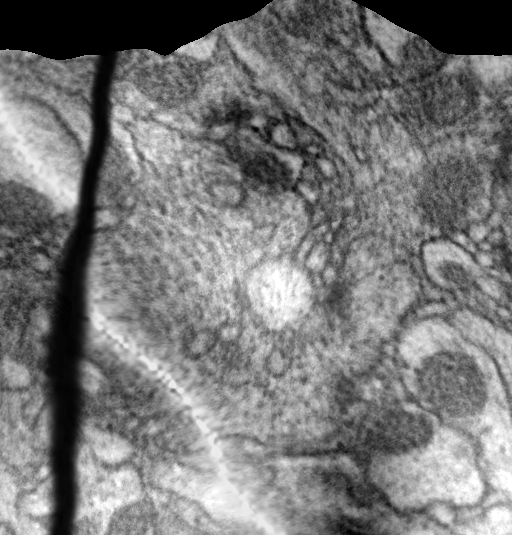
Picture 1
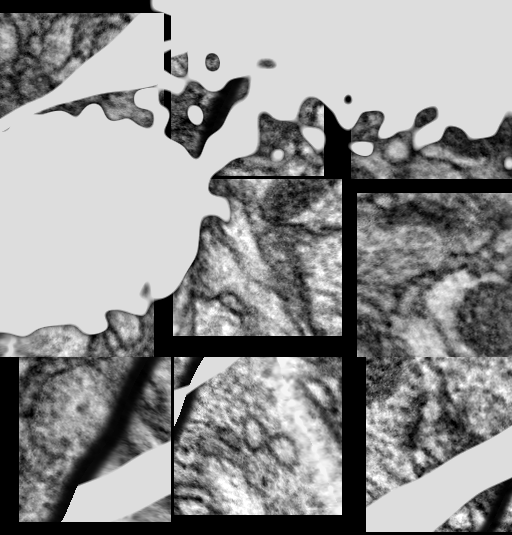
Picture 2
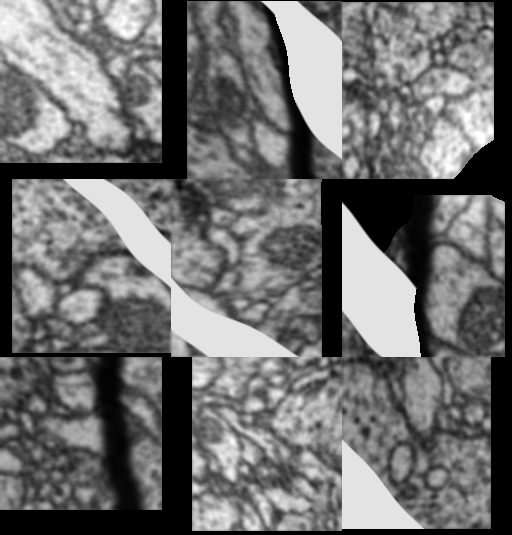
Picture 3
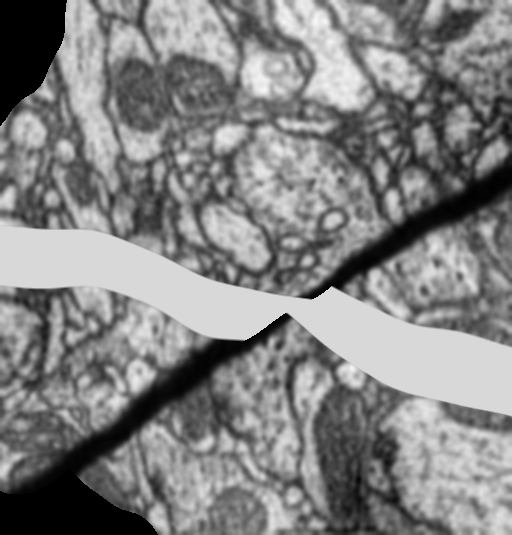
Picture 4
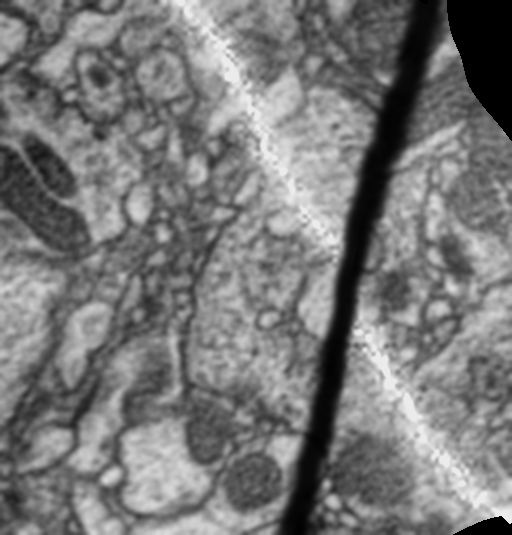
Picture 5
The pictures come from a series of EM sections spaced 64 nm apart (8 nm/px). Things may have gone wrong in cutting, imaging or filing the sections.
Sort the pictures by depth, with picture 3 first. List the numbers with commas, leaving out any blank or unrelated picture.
3, 4, 2, 1, 5

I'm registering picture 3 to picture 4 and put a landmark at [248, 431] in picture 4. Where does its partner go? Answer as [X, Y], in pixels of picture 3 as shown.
[199, 231]

